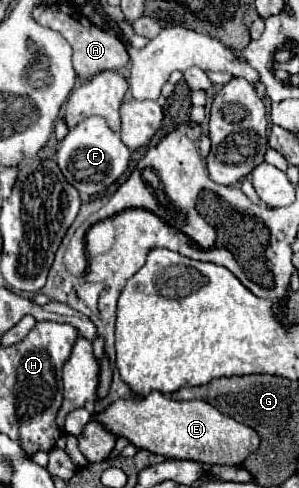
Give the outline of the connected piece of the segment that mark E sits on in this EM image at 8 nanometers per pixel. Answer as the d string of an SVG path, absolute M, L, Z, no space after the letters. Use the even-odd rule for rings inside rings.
M152 391L148 397L114 401L96 419L114 435L126 437L138 449L146 449L168 459L190 459L204 465L242 465L244 459L260 445L258 433L220 413L206 401L176 401Z

